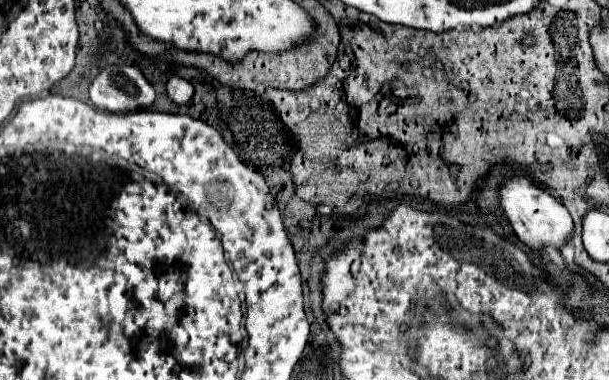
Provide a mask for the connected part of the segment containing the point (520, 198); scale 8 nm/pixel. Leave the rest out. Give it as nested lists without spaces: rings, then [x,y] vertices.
[[[526,176],[504,178],[504,182],[500,184],[500,190],[498,190],[498,196],[500,196],[500,206],[504,210],[504,216],[508,218],[516,236],[526,246],[530,246],[534,252],[542,252],[544,246],[548,246],[548,244],[560,248],[572,236],[574,226],[572,226],[570,212],[550,192],[542,190],[530,178],[526,178]]]

